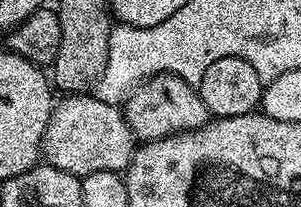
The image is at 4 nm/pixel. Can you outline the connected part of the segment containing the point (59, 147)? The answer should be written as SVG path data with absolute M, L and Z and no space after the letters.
M71 93L63 100L54 104L49 125L43 134L43 146L41 155L50 166L61 169L70 175L85 176L89 173L101 173L102 171L126 172L127 166L135 155L137 140L125 121L122 110L116 104L101 101L91 93Z

